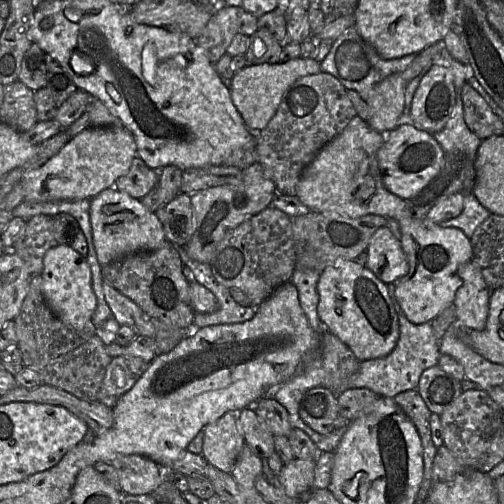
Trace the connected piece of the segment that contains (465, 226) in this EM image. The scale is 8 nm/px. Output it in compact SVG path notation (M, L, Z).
M472 190L463 193L464 207L462 212L452 219L439 223L442 227L461 229L470 239L476 228L491 214L474 196Z

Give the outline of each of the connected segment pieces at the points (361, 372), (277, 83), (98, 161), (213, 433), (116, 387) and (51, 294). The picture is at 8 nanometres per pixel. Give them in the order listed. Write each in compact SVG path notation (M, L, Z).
M387 284L388 293L399 321L399 339L393 351L385 357L360 361L358 371L346 382L346 389L368 388L379 396L394 398L401 392L416 390L421 374L438 364L440 346L435 339L431 323L413 324L405 316L396 295L395 284Z
M298 57L286 62L246 65L231 79L230 93L233 104L245 125L255 137L264 129L275 114L287 89L299 78L321 72L320 62L313 58Z
M89 126L71 138L62 149L43 166L22 178L24 200L28 202L76 201L92 199L101 191L114 187L118 178L128 173L132 160L137 156L133 135L123 126Z
M227 412L203 428L202 455L208 464L218 470L230 473L237 456L245 445L238 427L238 412Z
M117 356L112 358L98 394L98 402L113 408L149 368L150 363L138 357Z
M58 244L44 255L41 274L42 292L51 311L66 325L83 328L91 321L97 307L97 298L92 287L91 268L86 257L70 246Z

